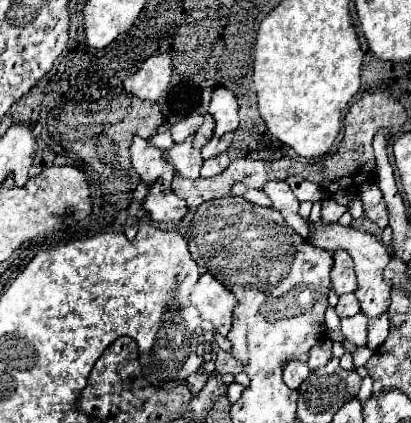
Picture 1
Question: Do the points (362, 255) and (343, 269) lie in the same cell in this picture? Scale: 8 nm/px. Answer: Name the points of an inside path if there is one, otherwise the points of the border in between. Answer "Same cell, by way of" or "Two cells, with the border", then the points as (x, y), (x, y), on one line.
Two cells, with the border (333, 254), (335, 253), (335, 251), (342, 249), (349, 253), (349, 255), (353, 258), (354, 270), (359, 284), (359, 290), (355, 292)

